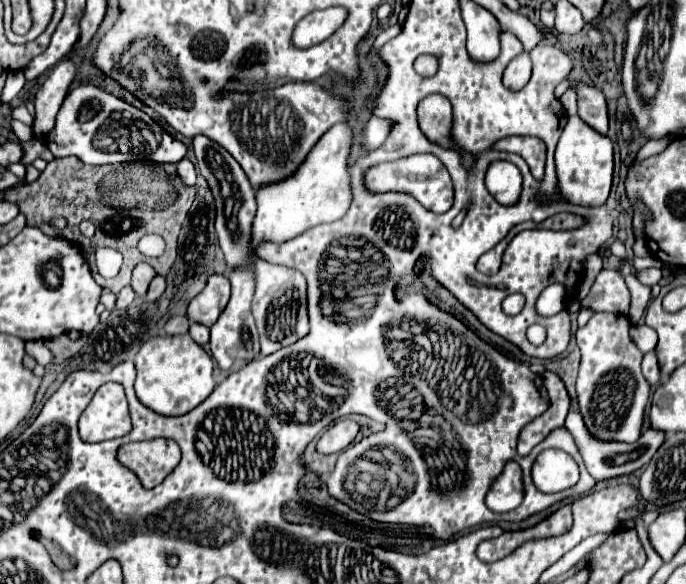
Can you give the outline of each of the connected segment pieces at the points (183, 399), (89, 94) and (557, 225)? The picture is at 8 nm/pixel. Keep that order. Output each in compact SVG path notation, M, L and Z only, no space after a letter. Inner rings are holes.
M190 335L152 337L136 353L136 397L160 415L184 415L214 391L214 361Z
M80 85L66 95L56 115L56 125L48 133L46 145L54 153L54 157L76 155L88 165L124 161L178 163L188 151L184 141L174 139L170 133L166 133L150 115L98 89L96 85Z
M560 213L560 215L554 215L554 217L538 223L536 227L540 227L540 229L578 229L582 225L584 225L584 217L574 215L574 213Z

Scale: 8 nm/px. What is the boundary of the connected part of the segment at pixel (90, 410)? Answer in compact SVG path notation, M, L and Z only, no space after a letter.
M104 383L80 417L80 439L100 443L130 431L128 403L120 383Z

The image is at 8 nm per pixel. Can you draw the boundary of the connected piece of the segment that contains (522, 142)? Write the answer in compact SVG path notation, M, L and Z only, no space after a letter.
M504 137L492 145L496 151L512 151L518 153L530 167L536 179L544 177L544 161L546 161L546 145L536 137Z

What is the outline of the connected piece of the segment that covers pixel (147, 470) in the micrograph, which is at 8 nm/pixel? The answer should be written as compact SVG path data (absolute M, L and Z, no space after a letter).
M172 439L126 443L118 449L118 461L132 469L146 489L160 485L180 463L180 447Z

